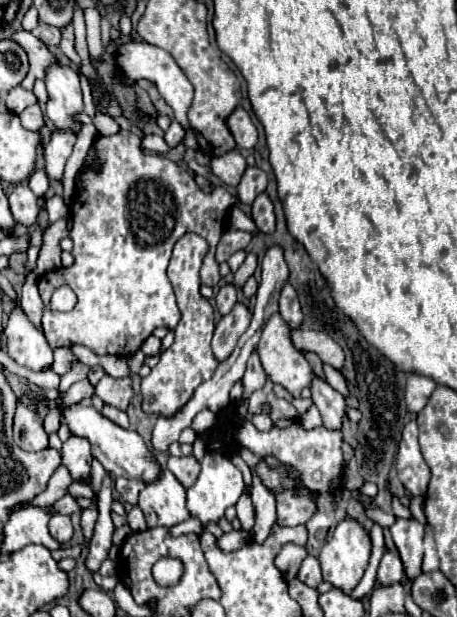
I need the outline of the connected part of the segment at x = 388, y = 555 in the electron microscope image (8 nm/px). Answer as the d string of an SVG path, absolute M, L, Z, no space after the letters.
M385 549L385 555L381 557L379 571L377 571L379 583L399 583L403 579L403 575L405 575L405 571L403 571L397 551Z

